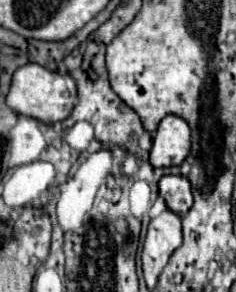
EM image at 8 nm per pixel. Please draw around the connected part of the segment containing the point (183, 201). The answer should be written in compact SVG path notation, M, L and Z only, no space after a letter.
M164 175L158 183L160 195L164 197L168 209L178 215L186 215L192 207L192 187L190 181L182 175Z

